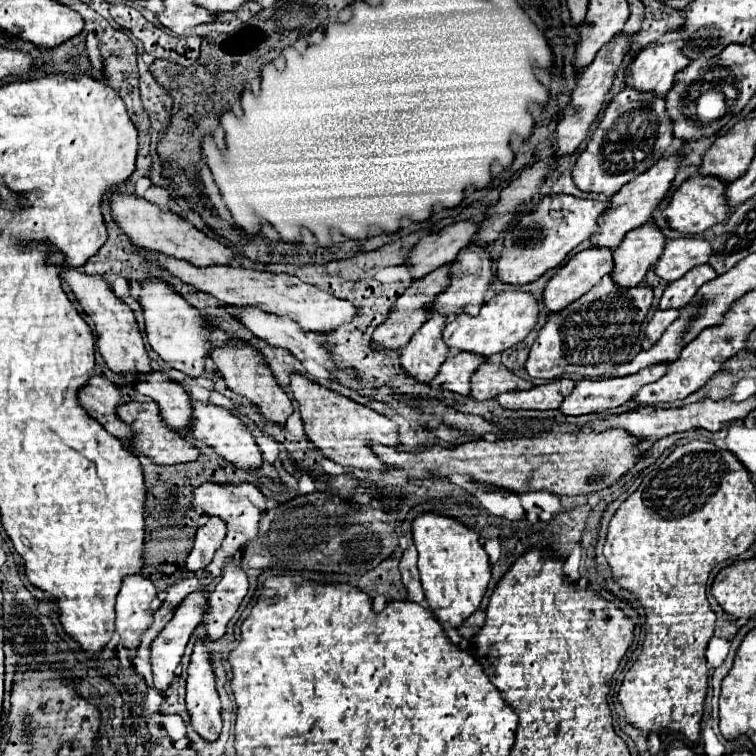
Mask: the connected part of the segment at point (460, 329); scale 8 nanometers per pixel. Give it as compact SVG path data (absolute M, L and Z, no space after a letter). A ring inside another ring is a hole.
M501 292L495 294L489 302L481 306L479 316L471 318L469 314L459 314L451 322L447 322L443 330L443 342L451 350L459 352L473 352L483 358L491 358L495 354L501 354L503 350L519 344L525 340L525 336L533 330L539 316L539 304L537 300L527 292Z

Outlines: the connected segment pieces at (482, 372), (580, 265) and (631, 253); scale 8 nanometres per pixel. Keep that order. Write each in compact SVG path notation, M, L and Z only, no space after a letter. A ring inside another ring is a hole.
M483 362L471 376L471 398L483 402L497 398L497 394L513 390L529 390L533 384L515 376L499 362Z
M589 248L569 258L543 290L543 304L547 312L565 310L571 302L581 298L611 272L611 250Z
M647 222L635 230L631 230L621 246L613 250L613 272L611 278L619 288L633 288L637 286L649 268L655 266L659 254L663 252L665 236L661 230Z

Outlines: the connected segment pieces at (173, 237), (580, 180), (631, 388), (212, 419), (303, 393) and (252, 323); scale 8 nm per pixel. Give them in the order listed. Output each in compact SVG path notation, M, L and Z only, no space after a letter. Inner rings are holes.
M113 192L111 214L113 214L113 220L119 224L119 228L123 230L123 234L127 238L131 238L131 242L139 248L147 248L153 252L161 252L165 256L195 262L195 266L209 266L211 262L227 262L227 264L231 262L231 248L205 236L203 232L193 228L187 220L183 220L181 216L177 216L173 212L165 212L157 204L151 204L141 196Z
M625 88L607 104L597 130L591 134L585 150L577 158L571 172L573 182L583 192L613 196L631 178L649 170L671 142L671 120L667 118L663 98Z
M649 366L631 378L601 378L601 380L581 380L575 384L573 392L563 400L561 412L565 416L599 414L619 408L633 394L649 382L659 380L667 372L667 366Z
M193 402L193 422L189 428L191 436L195 440L201 440L203 444L207 444L209 448L213 448L213 452L229 462L233 468L237 470L245 470L245 472L255 472L263 466L263 458L261 452L251 436L251 432L241 424L241 420L237 416L233 416L229 410L213 406L213 404L203 404L203 402Z
M291 374L291 392L295 402L299 404L301 420L305 426L305 434L309 440L321 450L321 454L335 464L341 464L343 468L361 468L361 470L379 470L385 472L387 466L375 456L371 450L373 444L385 444L391 448L397 448L399 442L399 430L393 420L387 416L377 414L375 410L355 404L353 400L331 392L327 388L321 388L319 384L307 380L301 374Z
M227 306L225 308L227 314L231 314L233 318L237 318L241 324L245 324L257 338L265 340L269 346L275 346L275 348L285 348L287 352L291 352L297 360L315 360L317 364L325 366L329 372L331 372L331 358L327 358L327 350L323 350L323 344L319 342L317 334L315 332L307 332L303 330L297 322L293 322L291 318L287 316L275 316L275 314L267 314L259 308L237 308L237 306Z

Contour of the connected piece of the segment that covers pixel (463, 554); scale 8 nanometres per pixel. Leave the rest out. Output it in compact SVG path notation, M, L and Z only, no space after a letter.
M421 514L413 522L413 542L419 552L421 584L429 610L441 624L459 628L479 608L491 580L491 564L479 542L479 534L455 518Z

